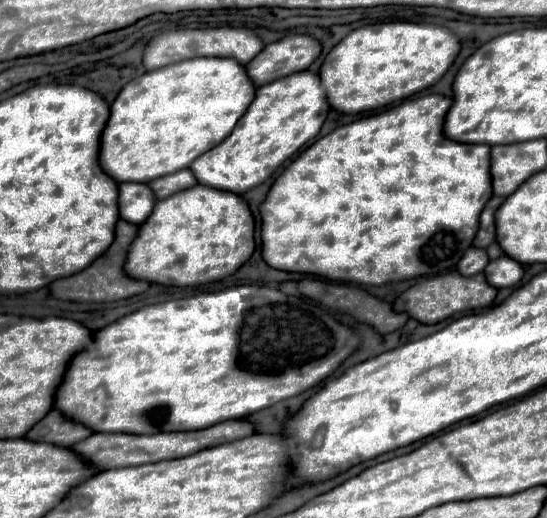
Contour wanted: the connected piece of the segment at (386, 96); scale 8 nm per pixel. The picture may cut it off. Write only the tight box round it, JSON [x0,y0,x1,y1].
[319,22,459,114]

